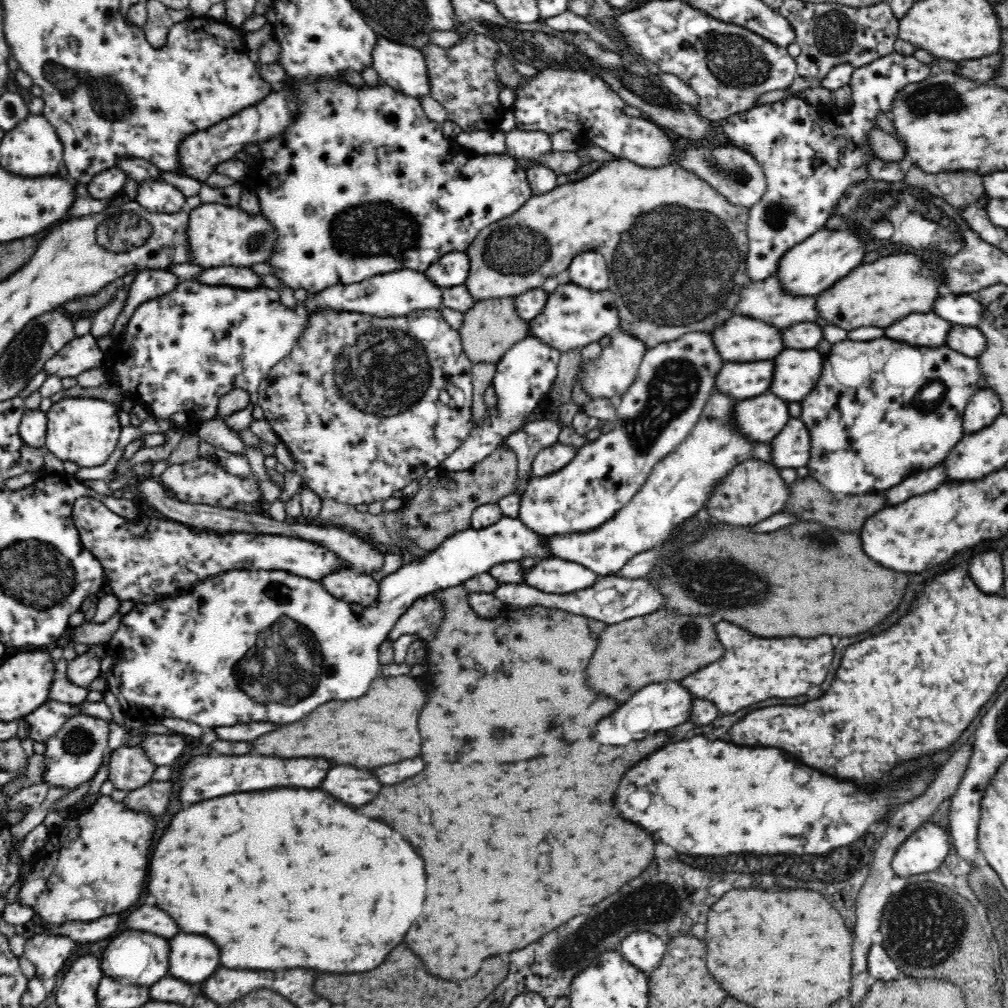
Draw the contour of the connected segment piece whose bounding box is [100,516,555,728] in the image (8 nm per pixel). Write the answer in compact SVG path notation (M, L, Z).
M503 516L496 524L488 525L486 528L464 529L457 532L455 535L444 539L436 548L431 551L425 551L421 559L416 559L409 556L402 566L393 573L384 577L380 583L380 598L378 604L364 609L361 615L357 615L351 609L351 603L337 599L336 596L330 594L326 587L320 581L312 580L304 576L292 574L292 572L275 571L260 572L260 569L244 569L235 568L218 574L209 576L207 579L201 580L198 583L190 585L185 591L180 591L180 594L174 593L171 595L159 595L159 599L154 602L136 602L130 611L121 616L121 621L118 629L107 642L106 656L100 661L100 674L106 680L107 690L114 693L120 701L125 714L130 712L138 712L138 710L146 710L150 714L162 716L162 718L180 718L180 720L188 720L194 722L198 726L204 728L222 728L222 726L234 726L234 724L246 724L246 722L262 722L262 720L270 720L276 724L290 724L296 722L300 718L304 718L306 714L310 714L312 710L316 710L318 706L330 702L330 700L352 700L352 698L360 698L368 688L372 681L380 676L381 664L379 663L379 646L386 641L388 631L394 626L394 623L400 618L418 598L426 596L426 594L434 593L445 588L462 585L466 580L474 578L484 573L490 573L490 570L496 564L519 561L524 558L534 558L544 560L554 558L554 553L550 551L550 547L544 543L544 537L532 529L528 528L518 517Z

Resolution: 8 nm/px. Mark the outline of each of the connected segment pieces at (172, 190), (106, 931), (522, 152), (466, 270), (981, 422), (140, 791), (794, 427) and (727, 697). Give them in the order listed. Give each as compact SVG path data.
M146 180L138 183L136 201L148 212L180 213L184 210L186 196L180 189L166 182Z
M109 914L92 922L68 922L56 928L56 932L70 937L79 944L84 944L84 942L100 942L108 936L114 936L120 930L120 924L122 924L120 914Z
M516 128L507 132L506 148L514 159L537 159L553 150L552 137L542 130L524 132Z
M450 251L441 256L425 273L442 288L464 283L470 273L470 259L466 251Z
M979 389L969 400L963 414L963 429L966 435L978 432L991 425L1002 414L1000 397L992 389Z
M172 780L152 781L128 792L127 797L122 802L126 807L136 811L148 811L148 813L158 816L168 808L172 794L174 794Z
M791 417L784 430L770 442L772 460L779 470L782 468L806 467L810 460L810 431L800 417Z
M718 622L716 632L726 648L724 658L684 678L682 684L696 698L714 702L722 714L734 714L736 710L768 698L806 696L810 688L820 686L826 680L826 674L832 666L834 646L830 636L818 636L810 640L762 638L728 622Z

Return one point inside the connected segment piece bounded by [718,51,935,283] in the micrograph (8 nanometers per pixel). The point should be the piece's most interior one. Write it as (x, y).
(809, 165)

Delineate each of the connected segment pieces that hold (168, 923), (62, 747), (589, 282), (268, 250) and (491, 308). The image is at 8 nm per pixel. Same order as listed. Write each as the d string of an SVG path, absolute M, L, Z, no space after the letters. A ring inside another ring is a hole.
M142 906L128 918L128 926L134 930L152 932L164 938L174 938L180 932L176 920L172 920L172 916L168 916L168 912L164 912L158 906Z
M82 714L73 717L54 736L46 740L48 748L44 753L44 782L51 782L54 786L69 786L73 790L82 782L90 780L90 776L94 776L104 760L105 753L108 752L109 732L110 723L100 718Z
M598 251L580 253L569 265L570 282L590 291L604 291L611 280L607 259Z
M201 204L189 213L188 239L192 263L203 268L236 266L252 268L266 264L277 252L277 229L260 211L249 214L239 206Z
M513 296L477 301L464 314L458 332L462 338L464 351L474 363L497 363L512 346L531 336L530 323L516 312L516 297Z

